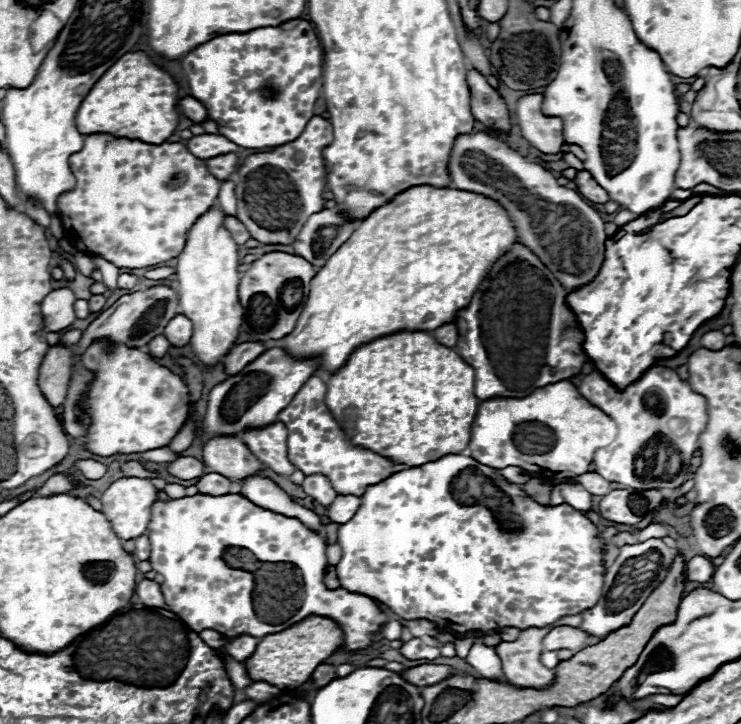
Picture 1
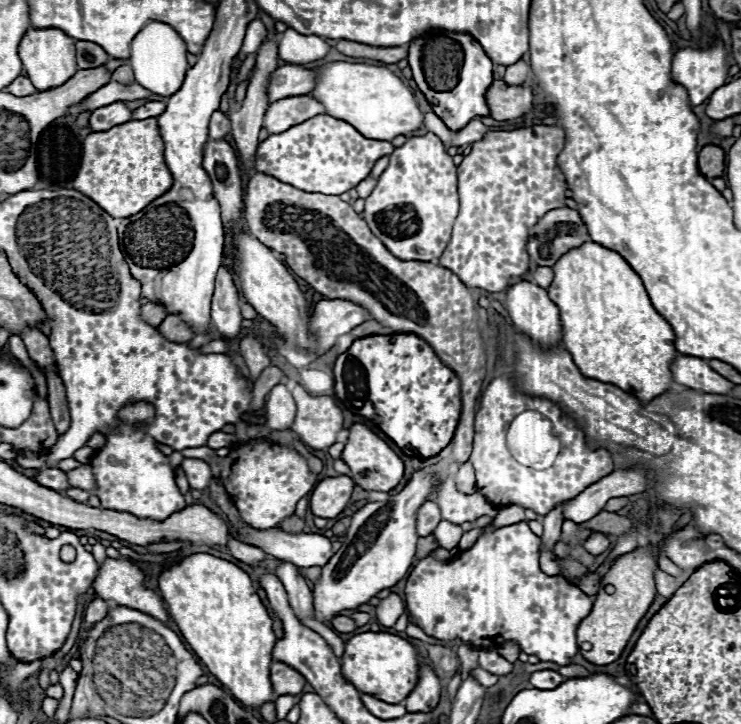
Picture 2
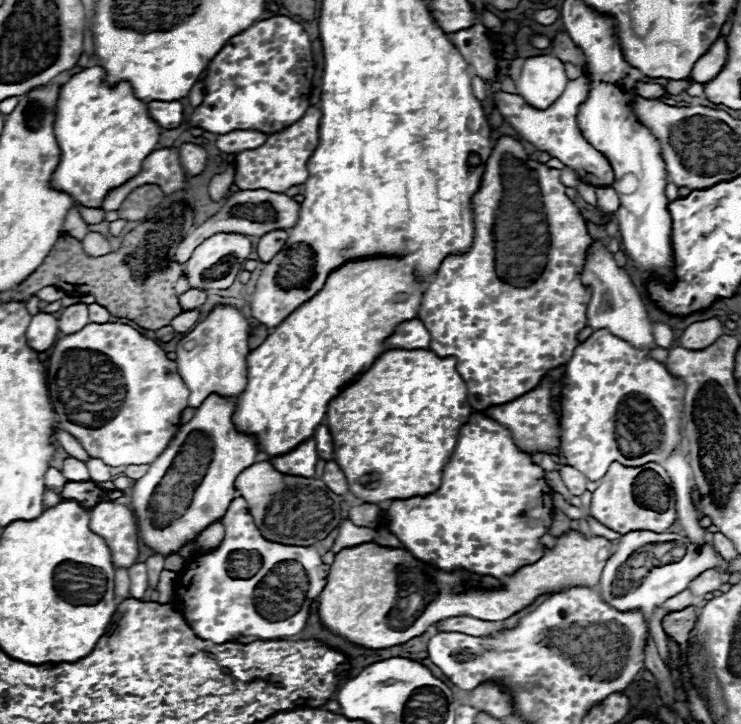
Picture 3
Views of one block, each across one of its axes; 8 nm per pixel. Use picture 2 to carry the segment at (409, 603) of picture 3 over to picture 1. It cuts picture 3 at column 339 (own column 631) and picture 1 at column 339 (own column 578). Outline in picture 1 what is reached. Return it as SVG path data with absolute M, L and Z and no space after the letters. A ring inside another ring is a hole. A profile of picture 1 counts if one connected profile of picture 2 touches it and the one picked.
M308 616L302 622L296 622L294 626L278 634L264 636L262 642L256 646L256 652L252 654L252 658L248 658L244 664L248 668L250 678L256 682L264 680L268 684L278 686L280 690L296 688L310 680L316 666L324 664L338 650L342 640L344 640L344 632L340 624L324 616Z

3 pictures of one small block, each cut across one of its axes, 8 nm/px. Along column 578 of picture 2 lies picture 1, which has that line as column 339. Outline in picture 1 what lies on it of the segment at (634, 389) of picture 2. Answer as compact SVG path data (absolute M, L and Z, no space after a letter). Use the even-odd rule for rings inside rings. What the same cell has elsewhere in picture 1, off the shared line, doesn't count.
M432 186L408 188L362 220L354 234L310 280L306 306L294 330L282 338L282 348L292 358L320 358L318 370L334 374L346 364L348 356L366 342L400 330L436 330L452 322L456 310L468 306L490 266L516 240L516 230L504 208L482 194Z

